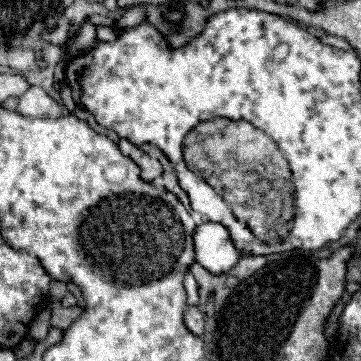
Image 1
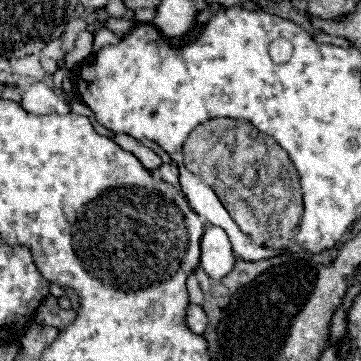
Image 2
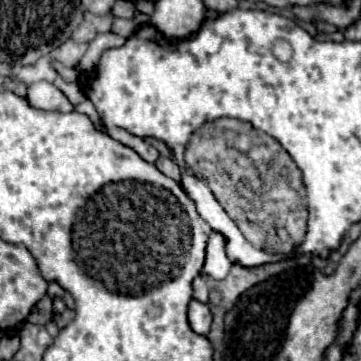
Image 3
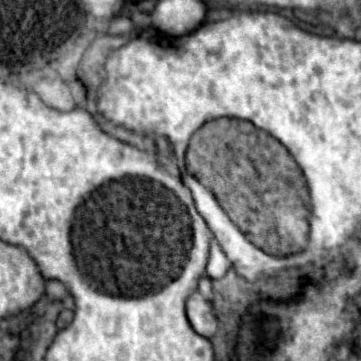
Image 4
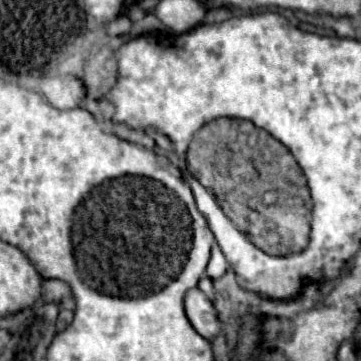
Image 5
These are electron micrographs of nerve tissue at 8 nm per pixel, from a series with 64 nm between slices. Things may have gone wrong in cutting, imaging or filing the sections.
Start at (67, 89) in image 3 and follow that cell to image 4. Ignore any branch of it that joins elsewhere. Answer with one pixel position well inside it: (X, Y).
(78, 89)

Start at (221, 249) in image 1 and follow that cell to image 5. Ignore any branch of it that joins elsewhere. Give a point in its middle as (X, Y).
(217, 266)

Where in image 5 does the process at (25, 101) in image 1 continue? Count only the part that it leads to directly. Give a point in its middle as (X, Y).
(64, 92)

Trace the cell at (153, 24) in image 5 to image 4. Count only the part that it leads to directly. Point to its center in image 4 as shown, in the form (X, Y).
(92, 72)

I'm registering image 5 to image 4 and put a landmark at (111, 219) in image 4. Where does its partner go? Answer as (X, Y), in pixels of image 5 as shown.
(111, 219)

